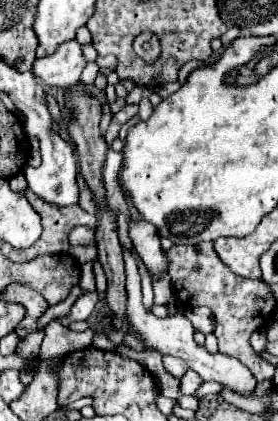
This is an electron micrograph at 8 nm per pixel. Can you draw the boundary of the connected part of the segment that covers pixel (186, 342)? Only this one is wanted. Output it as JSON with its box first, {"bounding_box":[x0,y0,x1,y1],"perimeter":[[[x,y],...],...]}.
{"bounding_box":[118,213,255,395],"perimeter":[[[119,213],[118,217],[118,236],[123,250],[123,259],[126,271],[126,287],[127,287],[127,323],[129,323],[129,331],[143,343],[143,351],[157,351],[161,355],[173,355],[173,357],[181,357],[195,373],[199,373],[203,377],[203,381],[217,381],[221,385],[225,385],[227,389],[241,393],[241,395],[249,395],[255,389],[255,379],[251,375],[251,371],[241,365],[241,361],[229,357],[229,355],[211,355],[205,347],[199,347],[193,341],[193,325],[191,323],[183,323],[183,315],[177,313],[173,317],[165,317],[165,319],[157,319],[151,311],[145,309],[142,301],[141,277],[137,271],[137,263],[130,253],[133,246],[128,235],[128,223],[126,217]]]}

